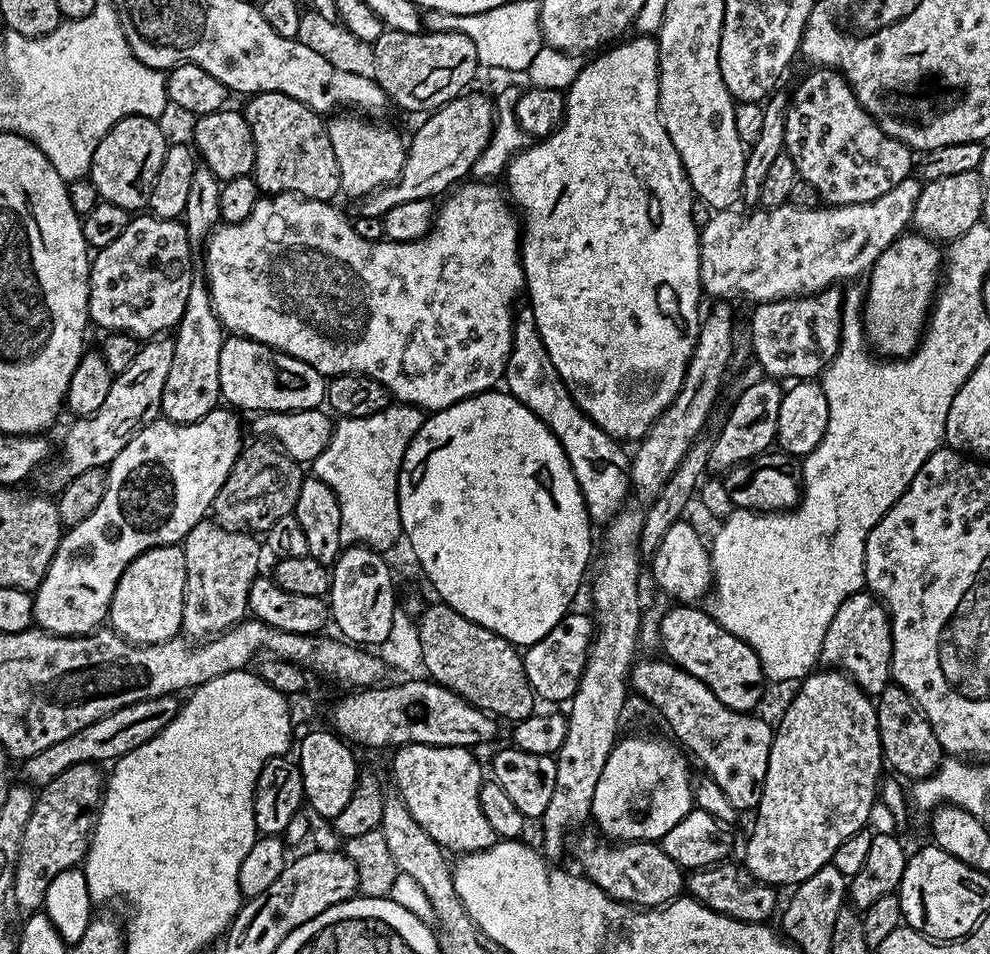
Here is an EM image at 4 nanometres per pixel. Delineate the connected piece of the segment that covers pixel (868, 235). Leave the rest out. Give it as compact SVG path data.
M915 175L907 176L902 182L898 182L898 186L894 186L894 190L889 190L887 194L882 194L882 198L874 198L874 202L866 202L865 204L841 204L839 206L821 206L818 208L795 208L794 205L787 203L777 208L761 208L757 207L749 216L744 216L740 220L740 216L736 210L716 210L713 211L710 222L706 222L706 226L699 229L700 233L700 287L703 295L716 296L712 298L732 298L735 292L741 292L744 296L749 296L752 302L763 302L765 300L786 300L790 296L810 296L818 292L824 291L839 285L839 280L848 280L851 276L863 277L865 273L872 267L872 263L881 256L888 247L901 236L905 235L906 229L912 223L912 215L914 214L914 206L920 197L922 184Z

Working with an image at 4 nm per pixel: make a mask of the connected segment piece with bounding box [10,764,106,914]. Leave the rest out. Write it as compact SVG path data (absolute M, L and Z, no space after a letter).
M94 764L70 766L70 770L62 770L62 774L55 776L45 788L35 793L30 822L26 822L18 850L10 897L11 903L15 907L17 904L24 914L43 909L46 886L50 886L50 882L54 882L62 870L83 865L106 787L105 773L100 771Z

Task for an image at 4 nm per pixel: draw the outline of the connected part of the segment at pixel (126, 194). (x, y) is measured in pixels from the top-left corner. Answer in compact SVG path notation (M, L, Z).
M127 116L122 118L110 131L101 138L98 142L98 146L94 150L94 158L92 159L92 170L90 173L90 179L92 185L98 190L101 200L109 200L114 202L114 206L122 206L130 214L139 213L141 210L147 209L148 199L150 198L150 190L154 190L154 178L158 178L158 170L162 170L162 158L166 158L166 150L170 143L169 137L164 137L164 132L159 128L157 121L150 116Z

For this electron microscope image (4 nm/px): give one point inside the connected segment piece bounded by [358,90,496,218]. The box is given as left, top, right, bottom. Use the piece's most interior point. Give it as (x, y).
(441, 153)

